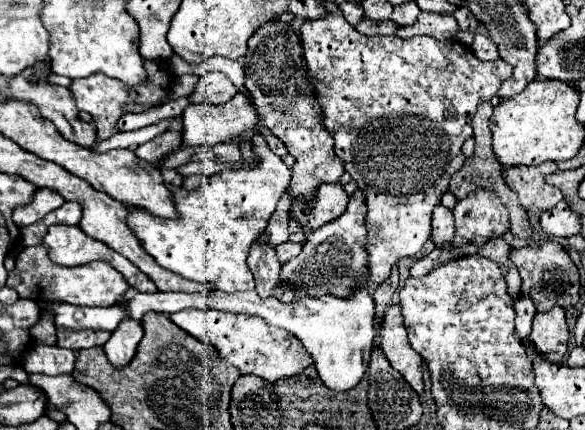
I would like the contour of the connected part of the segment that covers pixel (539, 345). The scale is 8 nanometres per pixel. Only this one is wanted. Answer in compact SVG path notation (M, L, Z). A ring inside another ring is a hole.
M561 306L551 308L551 312L537 314L533 318L533 330L529 342L549 360L561 362L569 346L569 328L565 322L565 310Z

